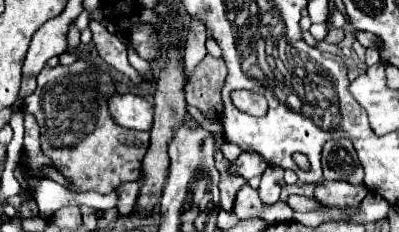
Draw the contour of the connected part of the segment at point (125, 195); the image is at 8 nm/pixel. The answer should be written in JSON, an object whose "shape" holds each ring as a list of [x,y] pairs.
{"shape":[[[125,182],[125,184],[121,184],[117,188],[117,192],[119,192],[119,202],[117,202],[119,214],[123,214],[123,216],[129,216],[131,214],[133,206],[137,202],[139,188],[141,188],[139,182]]]}

